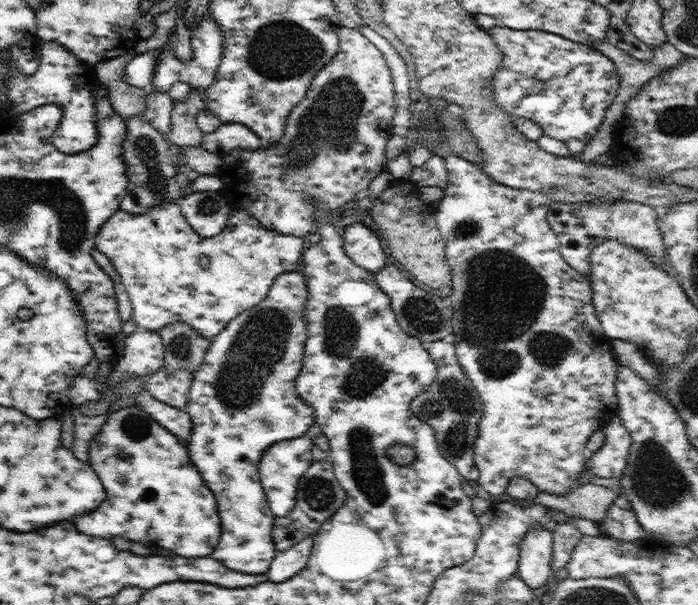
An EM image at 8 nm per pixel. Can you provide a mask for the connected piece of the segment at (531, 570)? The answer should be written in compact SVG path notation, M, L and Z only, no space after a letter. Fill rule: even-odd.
M534 526L520 546L517 574L532 589L552 583L553 537L542 526Z

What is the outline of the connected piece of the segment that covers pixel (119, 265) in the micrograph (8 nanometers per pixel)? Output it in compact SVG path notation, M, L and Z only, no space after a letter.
M175 201L154 206L146 214L130 214L118 208L100 226L94 244L116 267L132 303L132 319L139 329L159 332L168 324L184 322L200 332L200 336L212 339L238 314L260 304L268 295L276 277L296 271L296 264L308 243L306 238L280 234L264 227L248 210L240 207L231 212L220 234L204 238L188 224Z

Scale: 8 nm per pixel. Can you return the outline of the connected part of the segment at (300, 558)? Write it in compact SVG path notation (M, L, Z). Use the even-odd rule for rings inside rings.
M313 536L298 542L288 550L277 551L276 556L272 559L270 570L268 570L268 581L286 582L294 574L298 574L304 565L308 563L312 554Z

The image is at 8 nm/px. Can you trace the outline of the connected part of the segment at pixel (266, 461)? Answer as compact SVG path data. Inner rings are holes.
M307 437L292 438L274 444L264 450L259 465L259 476L262 488L266 493L269 506L275 516L288 516L296 504L298 480L311 466L313 440Z

